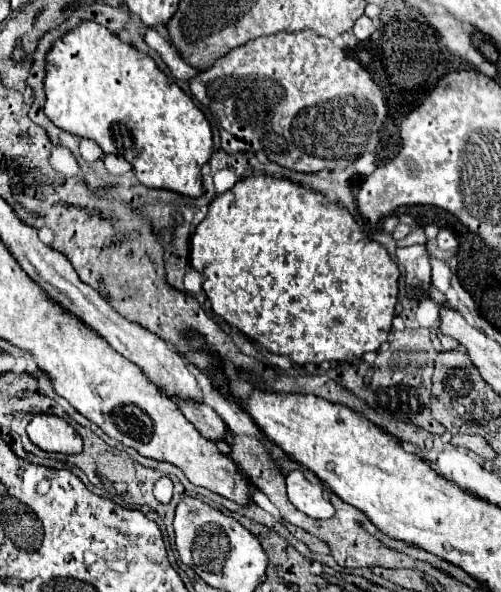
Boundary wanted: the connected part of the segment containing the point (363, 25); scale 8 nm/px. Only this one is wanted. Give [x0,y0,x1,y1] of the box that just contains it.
[353,16,377,42]

